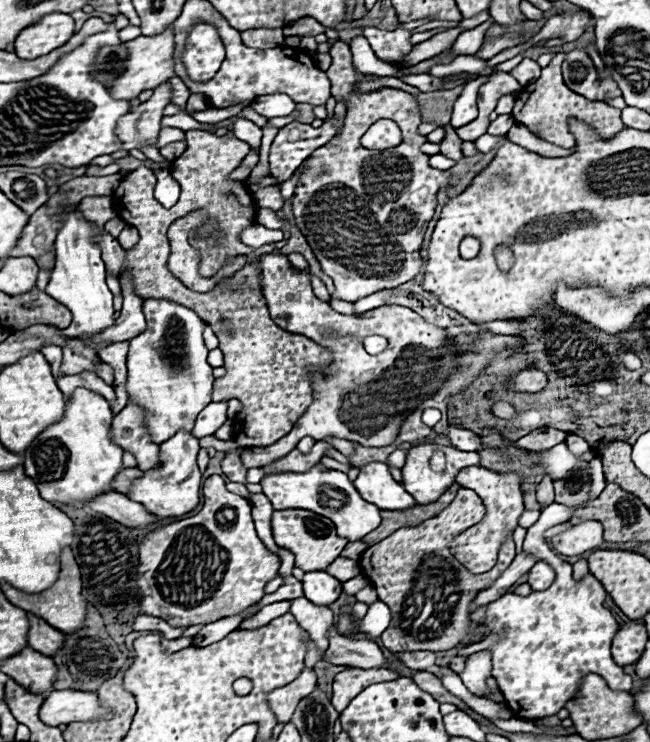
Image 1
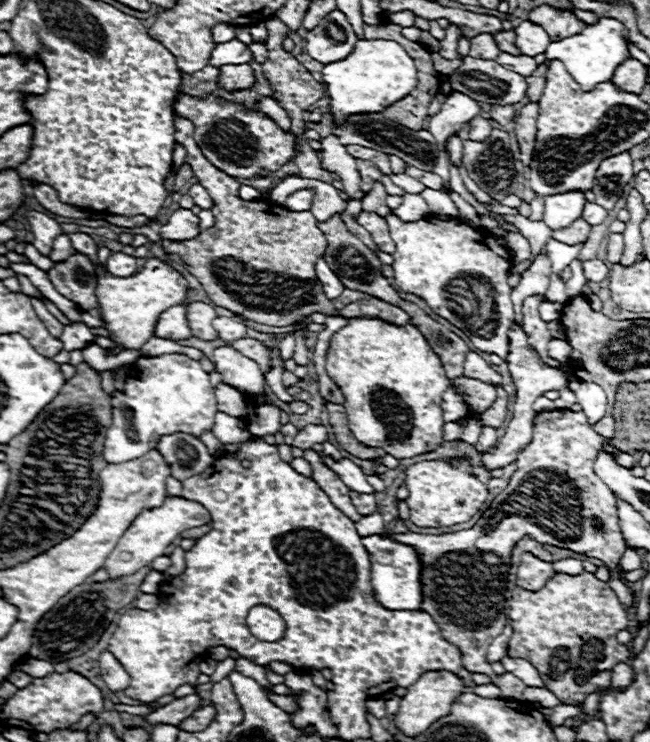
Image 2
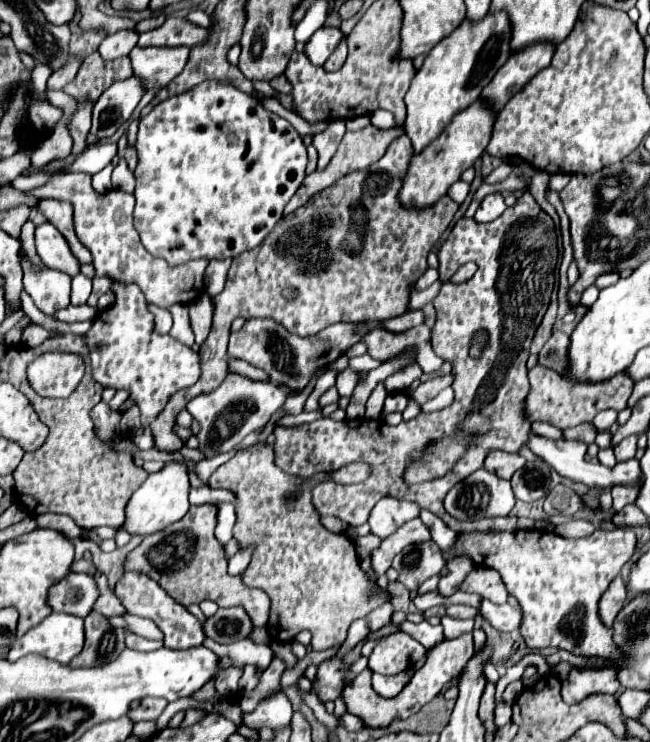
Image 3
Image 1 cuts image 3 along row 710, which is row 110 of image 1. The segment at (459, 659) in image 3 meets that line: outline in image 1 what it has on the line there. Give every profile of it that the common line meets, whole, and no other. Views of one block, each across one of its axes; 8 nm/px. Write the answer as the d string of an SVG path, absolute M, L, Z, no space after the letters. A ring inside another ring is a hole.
M336 42L330 48L330 56L332 66L326 74L332 96L347 104L346 122L336 138L310 154L306 170L302 170L294 188L292 214L296 226L310 242L320 268L334 280L336 292L332 298L356 302L378 290L396 288L422 271L424 261L420 258L420 246L426 222L432 220L436 192L450 184L450 174L430 168L430 156L420 152L426 136L418 134L422 120L414 96L396 88L352 96L352 86L366 76L354 72L352 54L346 44ZM380 118L398 122L402 142L390 150L366 150L360 138ZM386 250L394 254L394 260L384 258ZM376 254L380 258L376 258ZM396 254L402 260L396 260ZM398 266L402 268L394 273Z

